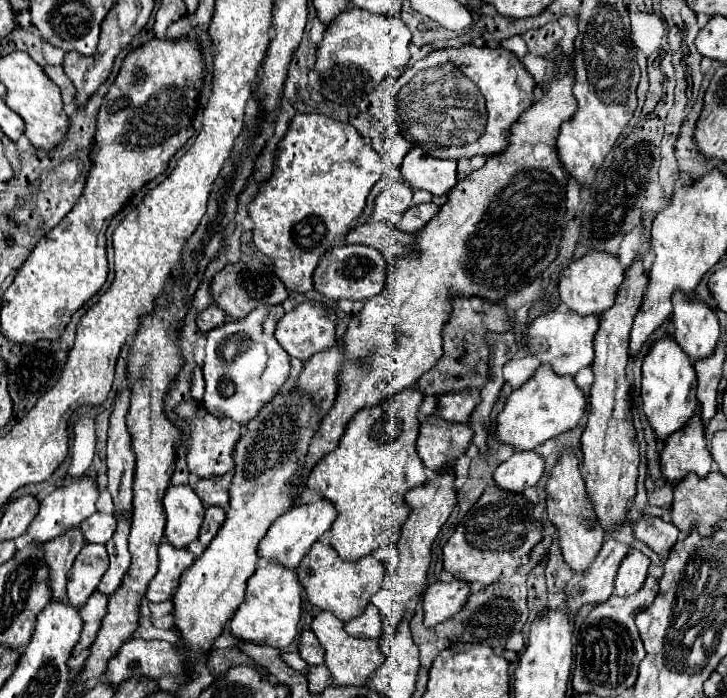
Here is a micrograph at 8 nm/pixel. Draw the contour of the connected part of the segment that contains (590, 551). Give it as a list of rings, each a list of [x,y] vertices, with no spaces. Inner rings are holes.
[[[564,454],[560,458],[560,462],[552,470],[552,476],[546,484],[546,492],[548,492],[546,494],[546,514],[558,528],[558,540],[560,540],[564,560],[574,572],[584,574],[584,572],[588,572],[594,558],[598,556],[598,552],[606,540],[606,532],[602,526],[598,526],[598,520],[594,518],[594,506],[590,504],[590,496],[586,492],[584,478],[580,474],[580,464],[578,464],[576,456]]]

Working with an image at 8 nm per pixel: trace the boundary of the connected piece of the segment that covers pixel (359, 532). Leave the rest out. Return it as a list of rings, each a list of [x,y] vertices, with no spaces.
[[[408,388],[408,390],[400,390],[388,400],[382,400],[376,408],[368,406],[358,410],[346,424],[346,430],[338,446],[312,468],[306,480],[306,486],[310,490],[318,490],[320,496],[328,498],[338,510],[338,516],[330,530],[332,532],[330,544],[344,560],[358,560],[362,556],[368,556],[380,544],[388,542],[390,538],[398,538],[402,524],[408,520],[410,514],[410,506],[406,504],[406,492],[422,486],[428,480],[426,468],[416,452],[416,440],[420,430],[418,410],[422,406],[422,400],[424,396],[418,390]]]

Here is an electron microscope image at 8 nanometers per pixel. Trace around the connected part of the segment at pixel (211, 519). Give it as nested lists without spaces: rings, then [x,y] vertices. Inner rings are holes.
[[[208,506],[206,508],[206,518],[204,518],[204,524],[202,524],[200,536],[198,536],[198,540],[200,540],[202,546],[208,546],[210,540],[216,536],[218,528],[224,522],[224,516],[226,516],[226,512],[222,508],[218,508],[218,506]]]

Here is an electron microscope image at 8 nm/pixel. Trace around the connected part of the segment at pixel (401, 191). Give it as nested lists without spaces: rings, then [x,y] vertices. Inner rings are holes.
[[[406,180],[392,182],[386,190],[382,190],[374,202],[374,212],[368,222],[380,222],[386,220],[392,226],[396,226],[402,218],[402,214],[408,210],[412,202],[412,188]]]

